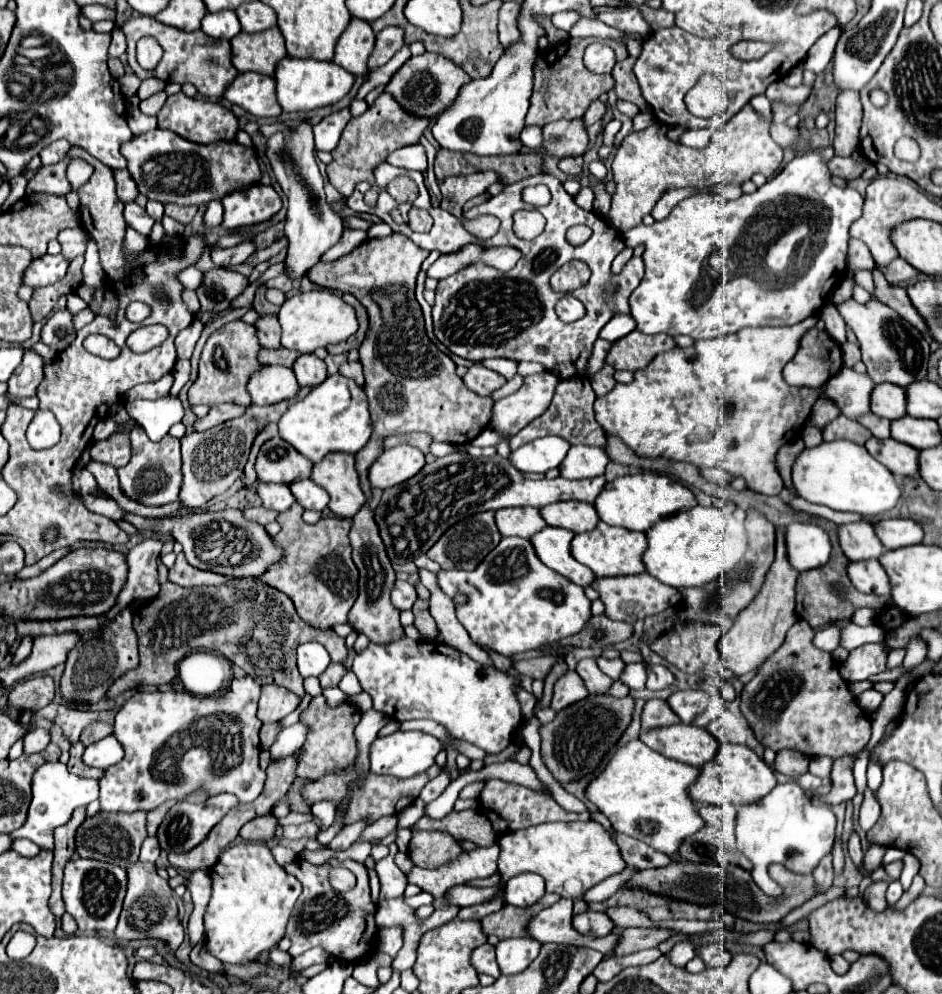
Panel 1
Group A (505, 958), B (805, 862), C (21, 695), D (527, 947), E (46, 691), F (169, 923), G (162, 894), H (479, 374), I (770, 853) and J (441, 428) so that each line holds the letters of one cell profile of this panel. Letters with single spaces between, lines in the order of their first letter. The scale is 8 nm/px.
A D
B I
C E
F G
H
J

